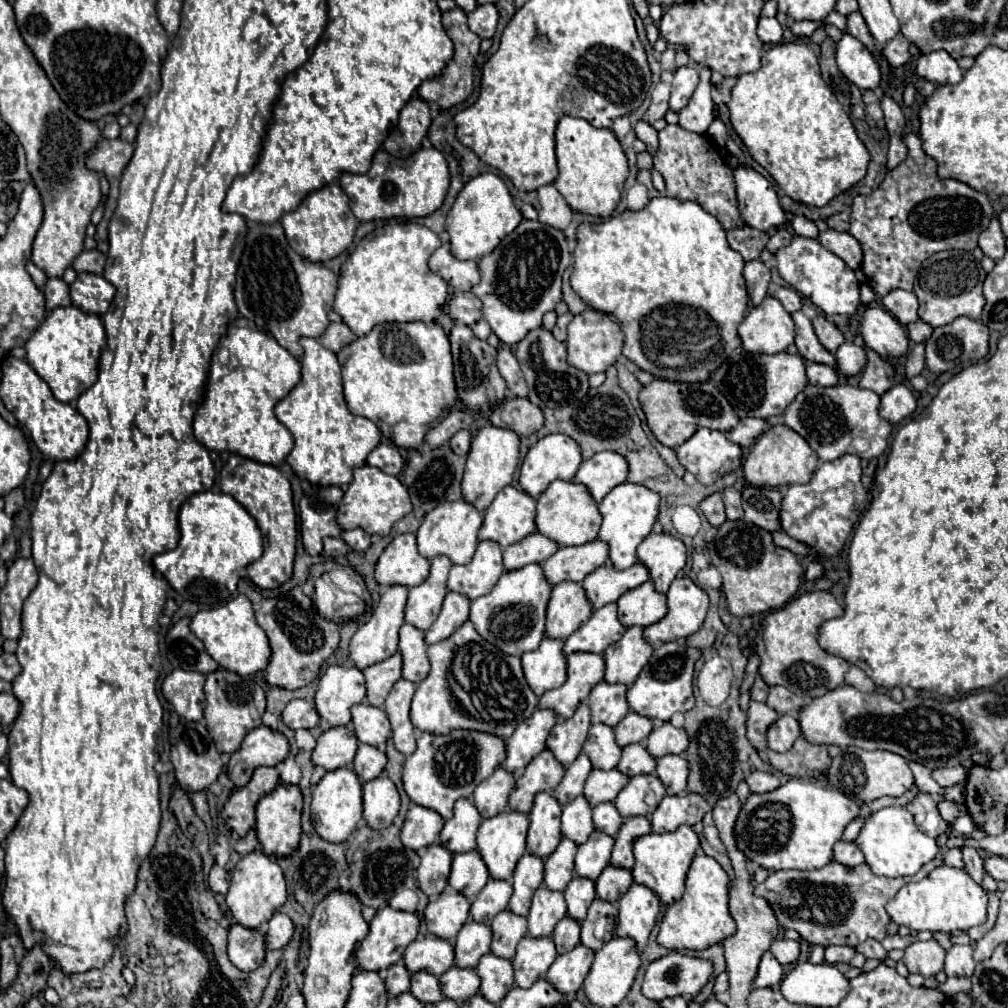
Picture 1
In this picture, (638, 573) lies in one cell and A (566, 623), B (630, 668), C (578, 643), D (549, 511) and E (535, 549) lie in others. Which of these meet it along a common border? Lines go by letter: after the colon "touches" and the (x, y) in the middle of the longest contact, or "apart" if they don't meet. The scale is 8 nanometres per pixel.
A: touches (586, 596)
B: apart
C: touches (604, 605)
D: apart
E: apart

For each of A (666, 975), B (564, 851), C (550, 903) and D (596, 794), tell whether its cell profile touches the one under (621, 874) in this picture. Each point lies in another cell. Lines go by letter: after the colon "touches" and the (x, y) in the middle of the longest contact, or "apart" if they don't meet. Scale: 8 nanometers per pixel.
A: apart
B: apart
C: apart
D: apart

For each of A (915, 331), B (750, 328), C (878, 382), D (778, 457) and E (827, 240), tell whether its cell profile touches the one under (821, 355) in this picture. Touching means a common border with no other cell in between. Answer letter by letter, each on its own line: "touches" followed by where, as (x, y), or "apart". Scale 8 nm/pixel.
A: apart
B: touches (794, 328)
C: apart
D: apart
E: apart

